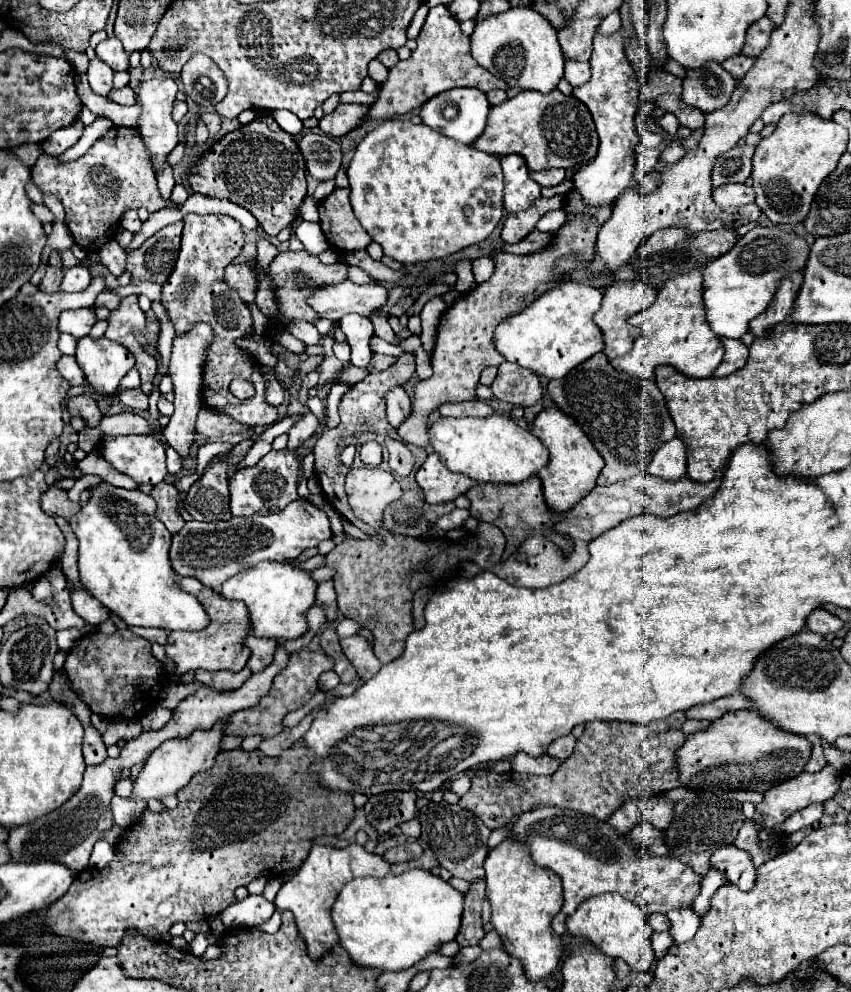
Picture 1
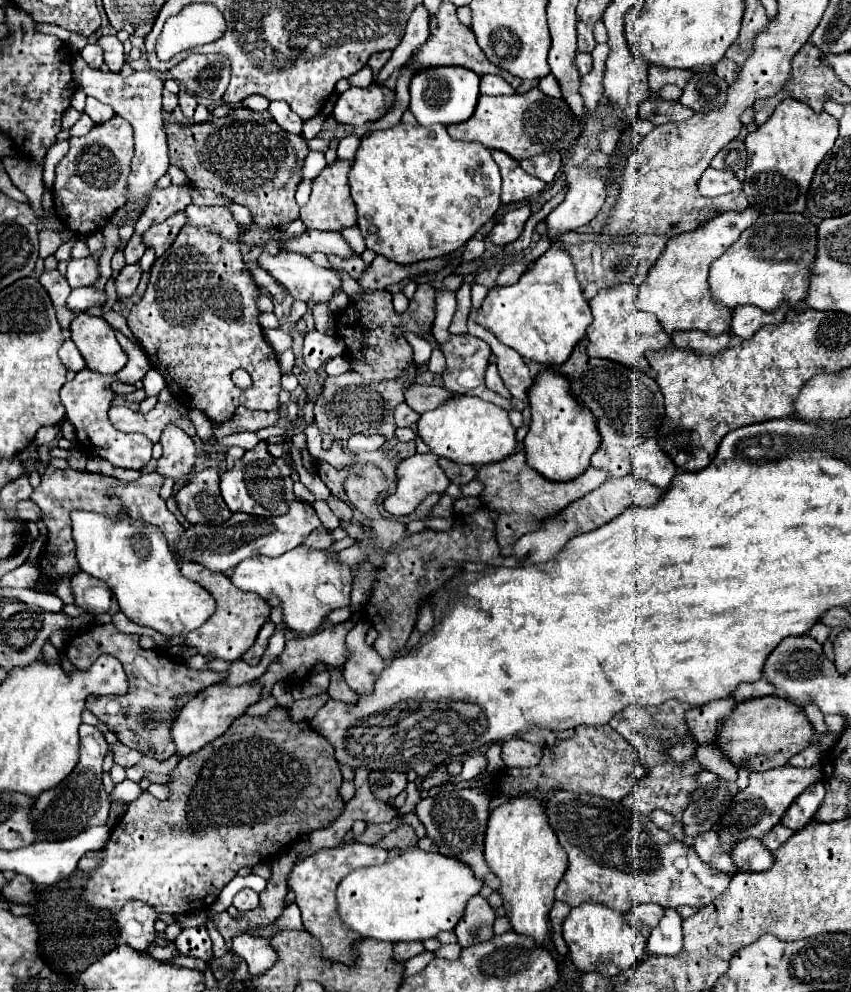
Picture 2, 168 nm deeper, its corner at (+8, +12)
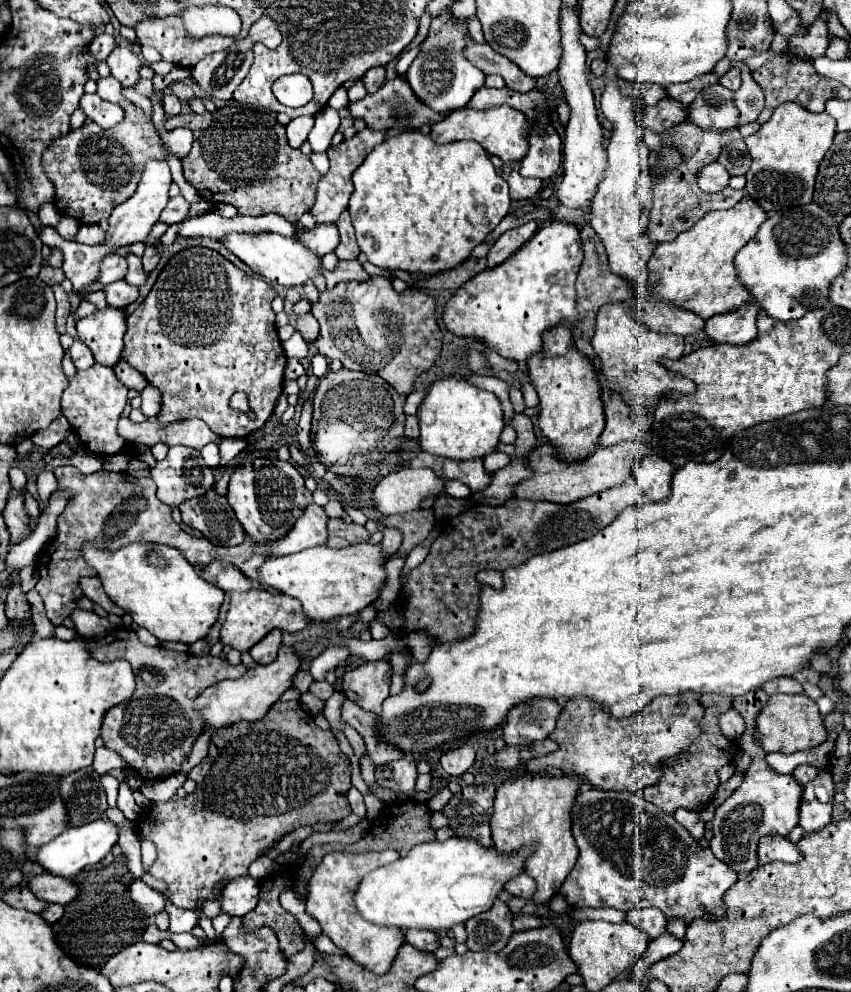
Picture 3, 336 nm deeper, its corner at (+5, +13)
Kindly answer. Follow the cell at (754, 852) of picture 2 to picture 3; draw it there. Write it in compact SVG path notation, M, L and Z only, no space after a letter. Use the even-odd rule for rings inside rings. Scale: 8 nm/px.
M765 836L759 842L759 862L769 864L775 860L783 862L799 862L803 854L797 850L797 844L793 844L787 836Z

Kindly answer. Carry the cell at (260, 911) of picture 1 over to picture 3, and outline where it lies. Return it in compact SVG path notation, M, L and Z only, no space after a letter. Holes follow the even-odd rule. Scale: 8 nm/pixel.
M247 874L231 880L223 888L219 904L223 914L243 918L257 906L257 900L259 900L259 882Z

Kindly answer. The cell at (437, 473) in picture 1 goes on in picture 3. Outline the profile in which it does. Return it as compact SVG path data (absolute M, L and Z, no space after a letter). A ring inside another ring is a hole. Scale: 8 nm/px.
M403 468L387 474L373 488L371 506L383 514L405 514L417 510L427 496L439 496L443 492L441 478L427 468Z

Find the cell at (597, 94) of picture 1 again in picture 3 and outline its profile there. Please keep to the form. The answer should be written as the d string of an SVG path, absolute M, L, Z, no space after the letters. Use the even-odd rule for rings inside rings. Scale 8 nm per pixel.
M569 222L543 226L507 262L467 280L443 308L443 322L459 338L475 338L507 360L527 360L541 350L541 334L567 322L573 328L575 280L583 262L579 230Z

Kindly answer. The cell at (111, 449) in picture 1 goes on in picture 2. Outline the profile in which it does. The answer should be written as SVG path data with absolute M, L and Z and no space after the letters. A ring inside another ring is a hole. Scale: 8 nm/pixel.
M90 369L78 371L76 377L72 381L66 381L60 389L60 401L66 407L66 419L74 423L76 437L88 455L102 457L110 461L114 467L140 471L152 459L152 441L142 433L124 433L112 427L106 415L106 409L112 405L114 399L114 393L108 389L110 383L112 377L104 377Z

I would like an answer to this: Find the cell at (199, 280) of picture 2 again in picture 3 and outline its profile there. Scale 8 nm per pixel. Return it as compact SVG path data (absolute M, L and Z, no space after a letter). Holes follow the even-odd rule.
M187 248L169 260L145 302L127 318L129 328L125 334L125 350L121 352L121 360L159 388L161 424L199 418L223 438L247 438L265 426L283 392L283 372L287 366L287 356L275 328L275 312L271 310L273 298L275 290L271 284L259 276L241 272L209 248ZM237 390L249 396L253 418L229 408L229 400Z

